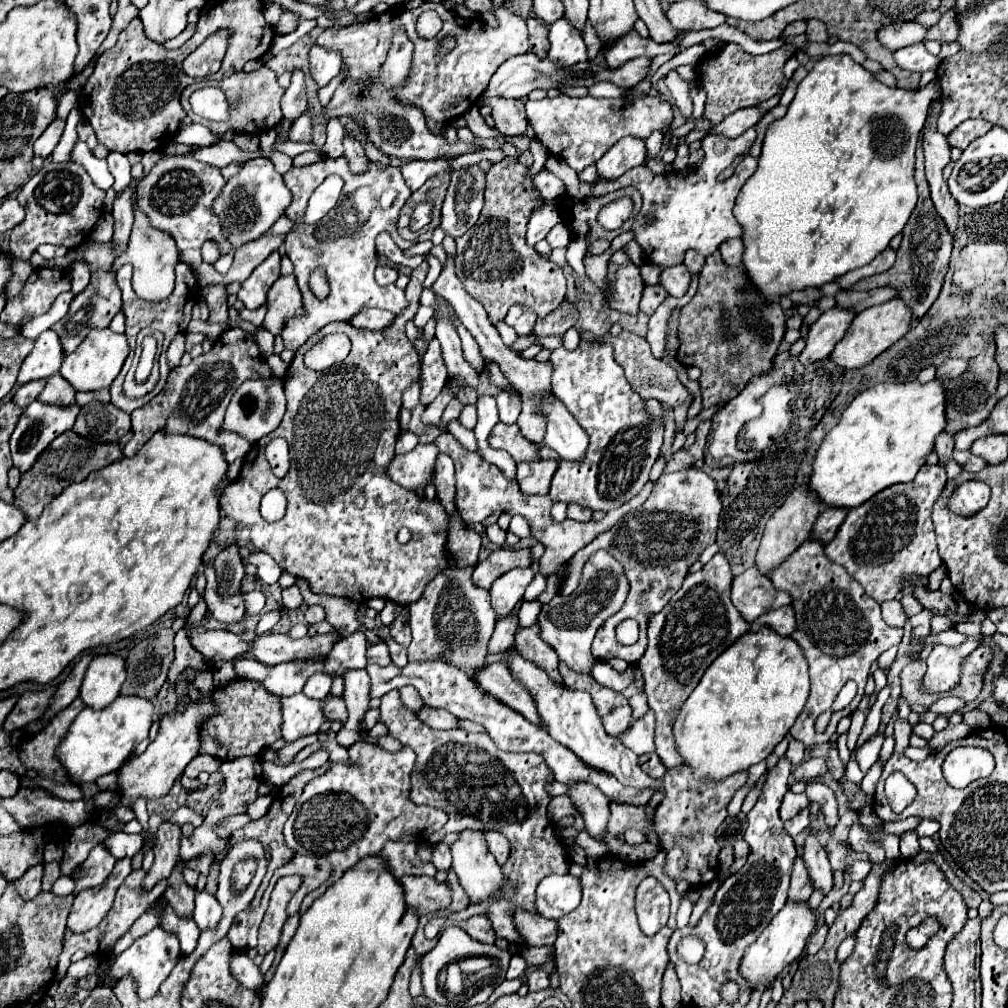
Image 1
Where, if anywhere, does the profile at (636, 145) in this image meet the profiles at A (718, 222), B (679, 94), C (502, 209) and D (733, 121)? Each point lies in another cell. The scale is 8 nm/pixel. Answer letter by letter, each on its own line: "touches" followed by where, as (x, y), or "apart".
A: touches (621, 175)
B: apart
C: apart
D: apart

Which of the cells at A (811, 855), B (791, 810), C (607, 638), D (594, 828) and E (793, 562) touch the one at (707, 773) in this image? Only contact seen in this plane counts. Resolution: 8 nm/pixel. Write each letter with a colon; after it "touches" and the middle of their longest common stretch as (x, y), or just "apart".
A: apart
B: apart
C: apart
D: apart
E: touches (809, 681)

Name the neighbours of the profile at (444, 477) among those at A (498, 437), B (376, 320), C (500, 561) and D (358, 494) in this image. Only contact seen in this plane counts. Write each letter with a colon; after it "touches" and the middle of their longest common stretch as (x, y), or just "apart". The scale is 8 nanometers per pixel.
A: apart
B: apart
C: apart
D: touches (442, 505)

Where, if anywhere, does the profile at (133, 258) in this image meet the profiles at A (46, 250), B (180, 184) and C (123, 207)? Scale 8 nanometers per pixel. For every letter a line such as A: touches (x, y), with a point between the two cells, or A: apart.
A: apart
B: touches (157, 228)
C: touches (130, 232)

